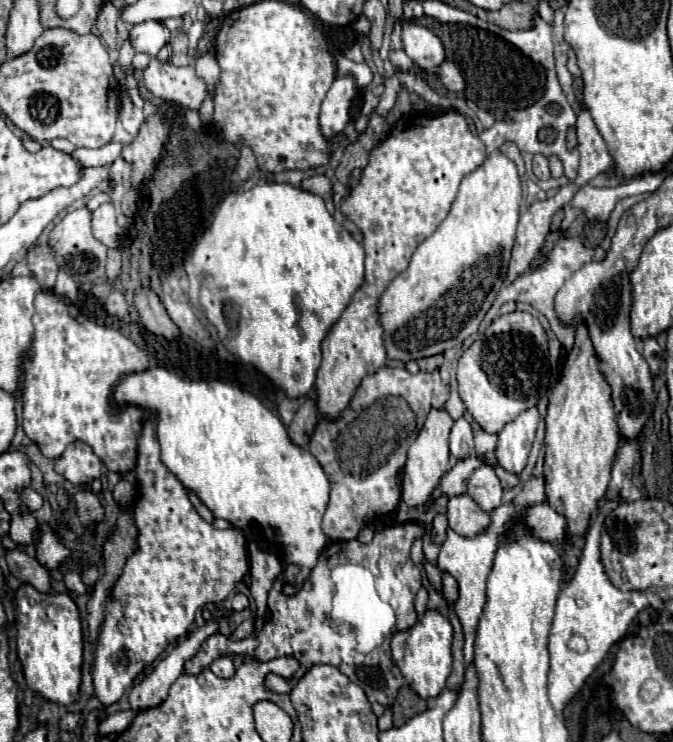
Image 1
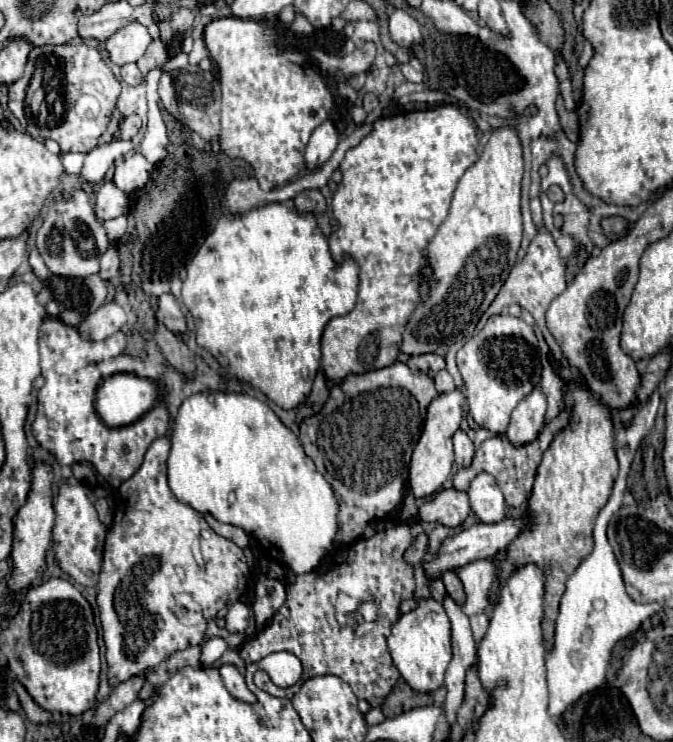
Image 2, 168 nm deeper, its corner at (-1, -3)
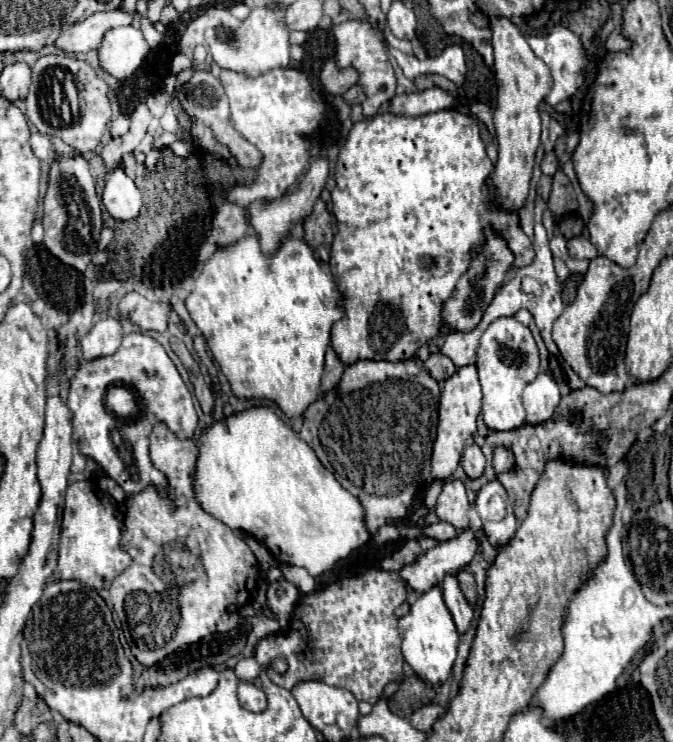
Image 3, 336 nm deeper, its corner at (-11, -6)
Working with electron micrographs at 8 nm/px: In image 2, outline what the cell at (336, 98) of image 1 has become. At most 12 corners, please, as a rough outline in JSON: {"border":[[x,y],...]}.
{"border":[[332,119],[314,129],[306,145],[306,165],[320,167],[338,145]]}

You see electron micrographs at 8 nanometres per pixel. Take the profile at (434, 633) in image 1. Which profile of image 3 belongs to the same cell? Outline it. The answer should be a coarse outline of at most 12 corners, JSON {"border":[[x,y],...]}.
{"border":[[430,588],[398,620],[402,654],[428,684],[452,672],[460,634]]}

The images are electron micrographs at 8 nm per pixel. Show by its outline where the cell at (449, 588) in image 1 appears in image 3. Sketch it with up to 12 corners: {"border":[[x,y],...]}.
{"border":[[464,570],[458,574],[458,582],[466,600],[476,602],[474,576]]}

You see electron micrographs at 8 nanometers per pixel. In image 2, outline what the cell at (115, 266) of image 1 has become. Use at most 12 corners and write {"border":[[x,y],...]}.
{"border":[[116,247],[100,259],[100,277],[110,281],[120,273]]}

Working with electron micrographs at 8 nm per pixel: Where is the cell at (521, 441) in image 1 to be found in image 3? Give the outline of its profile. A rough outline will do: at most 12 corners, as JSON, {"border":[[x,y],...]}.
{"border":[[538,374],[524,388],[528,424],[546,422],[560,402],[558,384]]}

